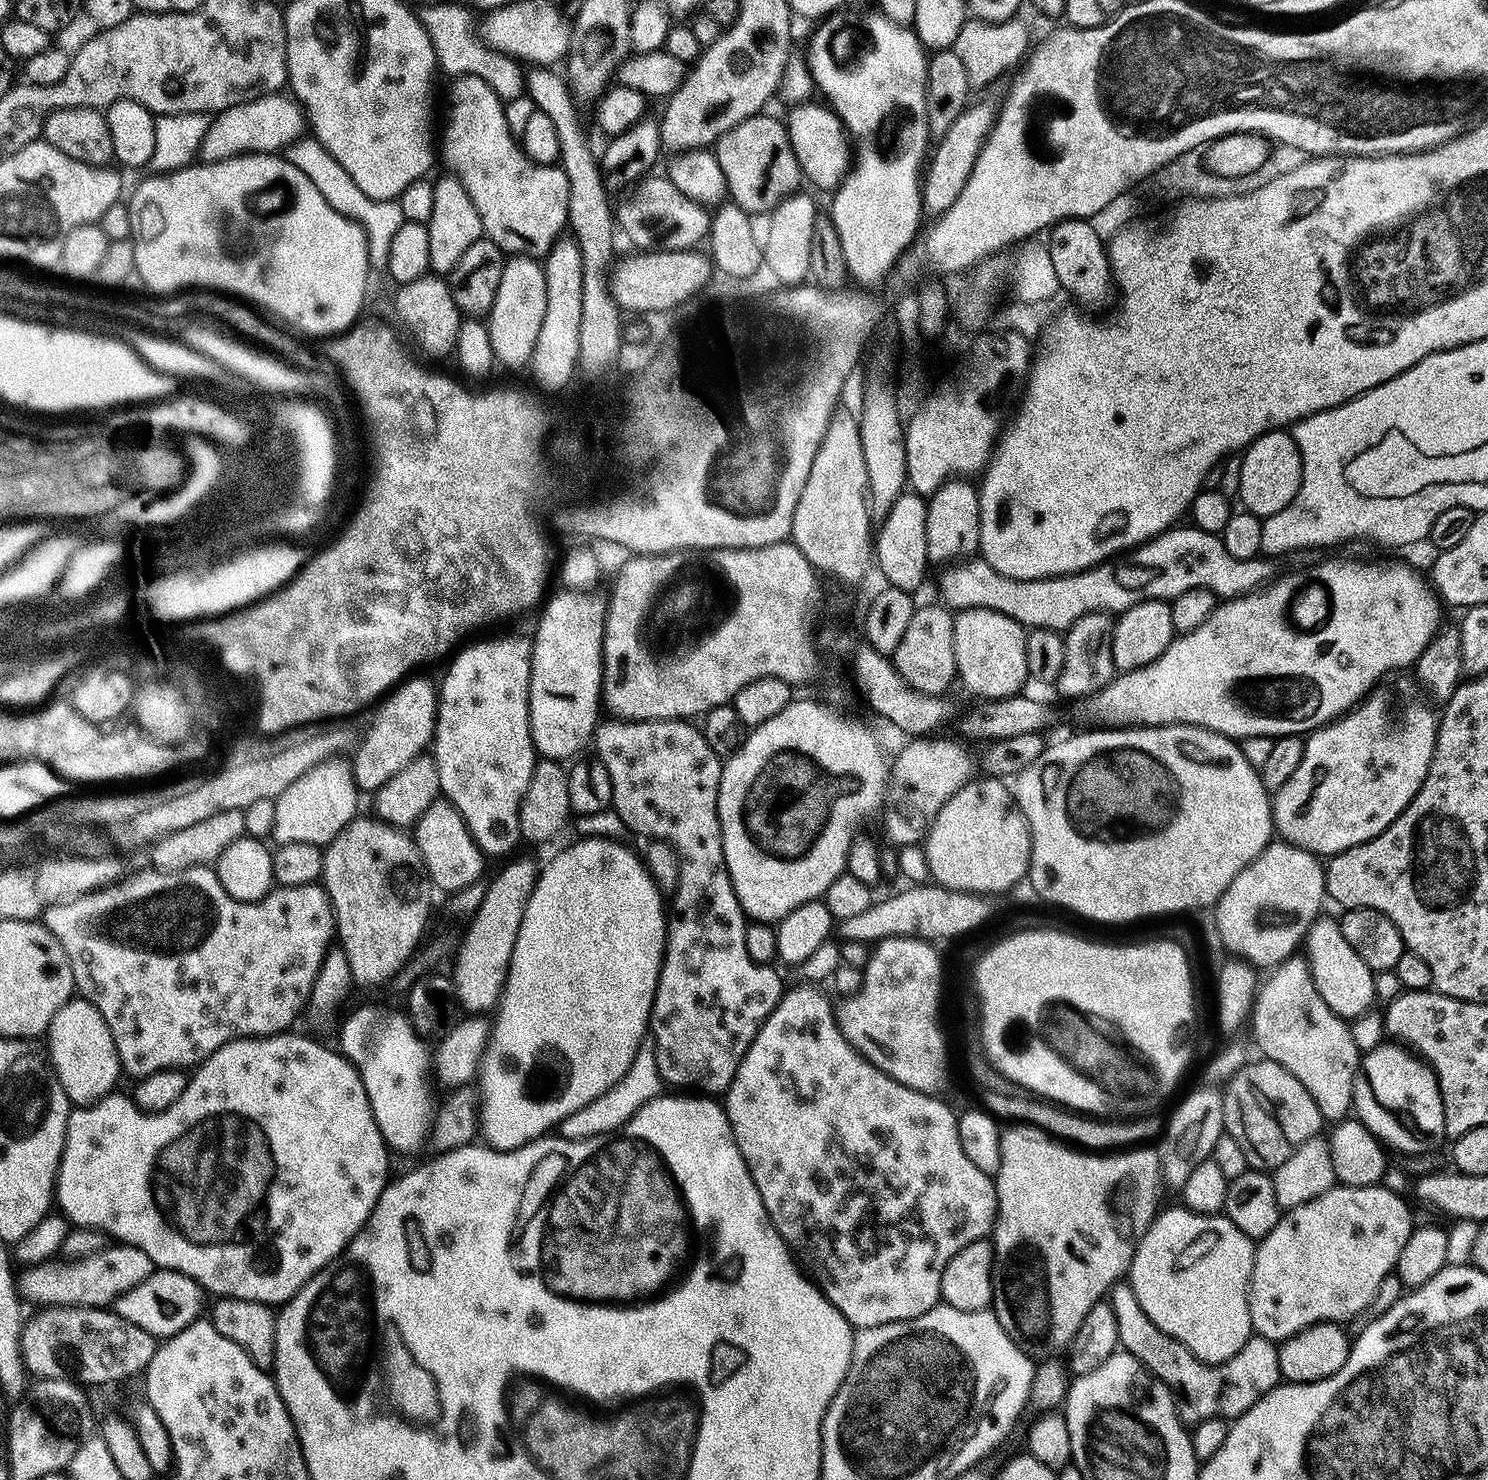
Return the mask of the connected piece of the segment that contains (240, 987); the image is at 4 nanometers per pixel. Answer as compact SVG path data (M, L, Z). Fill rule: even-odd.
M145 866L141 872L125 875L123 879L98 892L90 892L77 900L66 900L62 904L50 906L42 917L42 923L56 935L58 942L70 958L70 966L76 983L75 991L83 999L90 1001L106 1018L114 1046L118 1050L120 1066L125 1077L139 1078L158 1074L160 1070L179 1068L192 1070L209 1060L218 1049L226 1046L231 1040L247 1040L257 1036L276 1036L287 1032L292 1024L307 1009L308 995L312 993L312 983L322 966L324 956L334 944L336 917L332 915L332 902L323 883L304 886L276 886L267 892L261 900L236 900L218 882L211 867L187 868L177 872L167 872L151 866Z

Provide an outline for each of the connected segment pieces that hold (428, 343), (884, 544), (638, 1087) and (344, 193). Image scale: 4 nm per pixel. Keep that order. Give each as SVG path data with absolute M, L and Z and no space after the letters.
M429 274L414 282L399 285L394 296L394 314L400 322L399 327L413 334L419 348L432 358L450 356L456 347L457 334L460 332L462 314L450 294L447 281L436 274Z
M913 492L901 493L891 507L888 513L883 517L883 526L876 538L874 538L874 560L887 579L886 582L894 588L902 589L908 593L913 593L921 584L928 559L926 556L925 540L925 501Z
M646 1038L640 1043L638 1054L623 1078L614 1086L610 1086L610 1090L606 1090L606 1094L594 1098L594 1102L590 1102L590 1106L570 1114L570 1118L563 1120L558 1125L559 1135L563 1136L565 1140L585 1140L591 1136L605 1136L607 1132L616 1132L638 1109L646 1106L646 1102L661 1095L660 1086L662 1087L662 1079L656 1065L656 1048L653 1041Z
M314 138L295 140L287 148L283 149L282 156L283 159L290 161L299 170L302 170L302 173L306 174L306 177L314 182L315 189L322 194L322 197L326 198L326 202L338 214L357 223L364 231L364 236L368 239L369 265L373 269L387 269L390 242L394 240L394 234L398 234L398 230L406 223L402 214L402 206L399 202L396 200L376 201L367 197L353 178L350 178L350 174L342 166L338 166L335 158Z

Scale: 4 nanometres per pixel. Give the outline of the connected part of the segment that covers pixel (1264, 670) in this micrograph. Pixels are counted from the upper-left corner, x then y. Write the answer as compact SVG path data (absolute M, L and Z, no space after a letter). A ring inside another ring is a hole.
M1324 560L1321 564L1313 566L1309 572L1292 572L1289 576L1284 576L1273 579L1270 586L1265 587L1263 590L1257 590L1255 592L1249 592L1246 596L1237 596L1235 598L1225 599L1223 602L1217 603L1216 608L1210 614L1210 618L1206 622L1202 622L1202 626L1198 626L1198 630L1193 632L1186 632L1177 635L1173 639L1169 648L1164 651L1161 656L1154 662L1150 662L1144 668L1138 670L1130 670L1129 672L1121 672L1113 680L1106 685L1102 690L1098 690L1094 695L1087 697L1083 701L1082 707L1084 712L1092 720L1101 720L1099 723L1104 726L1159 726L1162 724L1193 724L1199 728L1209 728L1212 732L1217 732L1223 736L1229 738L1235 738L1237 741L1242 741L1247 736L1271 736L1273 738L1278 736L1299 736L1301 734L1311 734L1316 731L1317 728L1324 727L1325 724L1332 723L1333 720L1340 719L1345 712L1349 711L1353 706L1360 703L1373 688L1377 687L1378 682L1385 679L1384 676L1387 672L1396 672L1399 668L1411 669L1415 665L1416 661L1426 650L1427 646L1433 639L1435 639L1438 632L1442 628L1440 623L1440 608L1442 609L1441 601L1438 599L1435 591L1430 587L1429 581L1424 580L1411 568L1408 564L1367 564L1364 560Z

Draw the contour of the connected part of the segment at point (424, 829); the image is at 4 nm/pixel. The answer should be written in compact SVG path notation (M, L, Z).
M438 798L428 807L426 814L414 825L414 839L424 859L428 879L439 891L441 888L446 894L460 892L485 875L486 857L451 800Z

